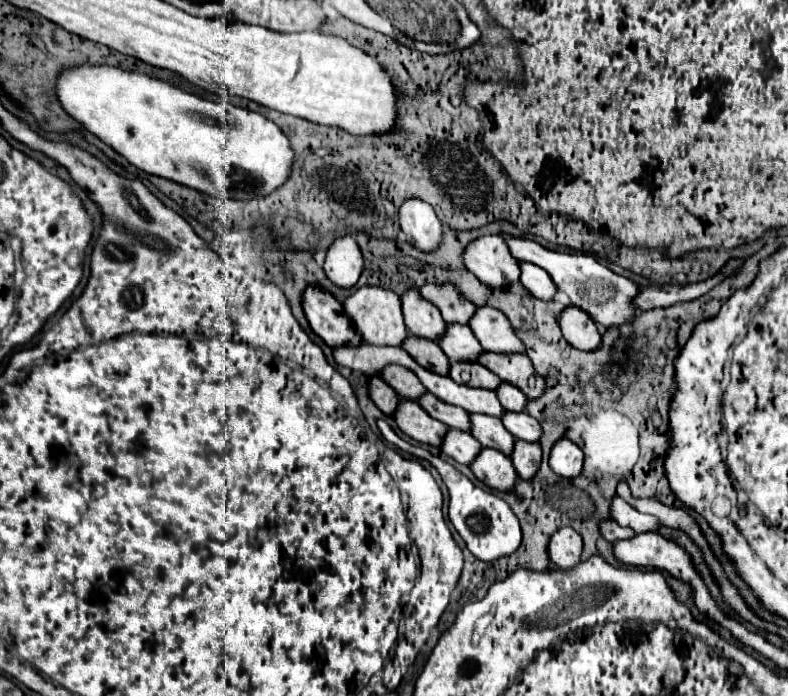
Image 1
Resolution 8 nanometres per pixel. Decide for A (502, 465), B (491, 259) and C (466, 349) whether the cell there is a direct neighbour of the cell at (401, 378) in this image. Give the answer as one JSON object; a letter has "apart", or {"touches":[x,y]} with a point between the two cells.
{"A":"apart","B":"apart","C":"apart"}

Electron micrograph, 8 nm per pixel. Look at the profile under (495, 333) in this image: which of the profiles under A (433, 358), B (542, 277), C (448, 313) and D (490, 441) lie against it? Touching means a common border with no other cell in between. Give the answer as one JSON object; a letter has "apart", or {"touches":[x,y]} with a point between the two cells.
{"A":"apart","B":"apart","C":{"touches":[471,315]},"D":"apart"}

